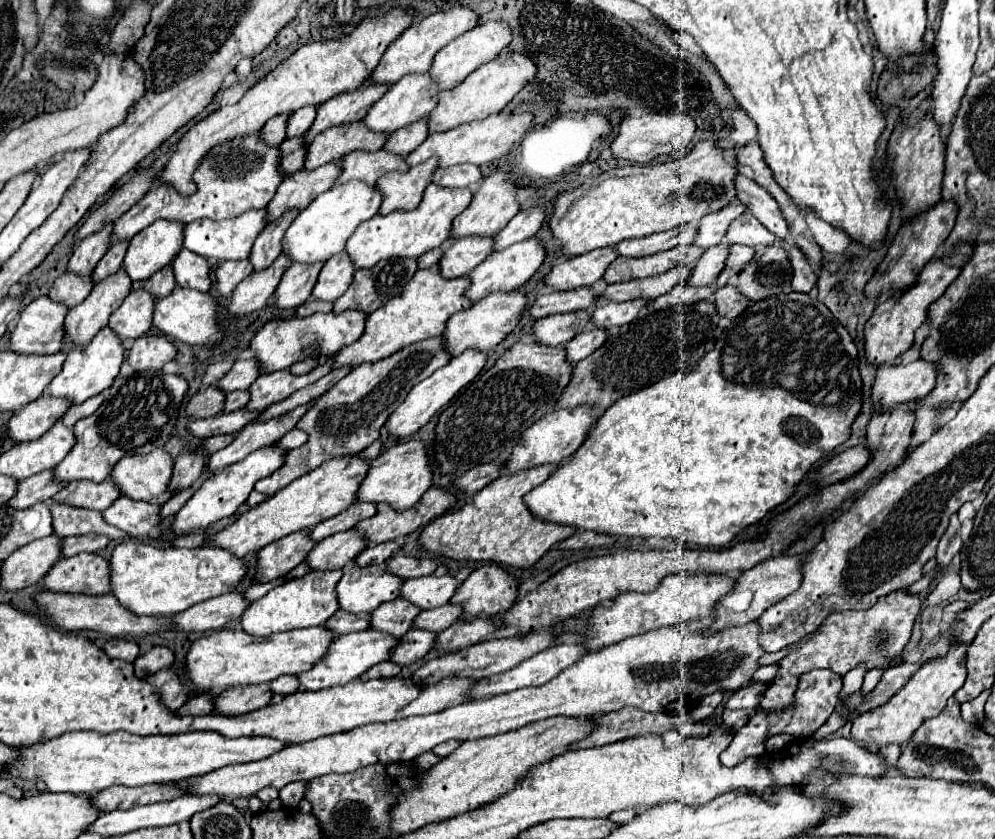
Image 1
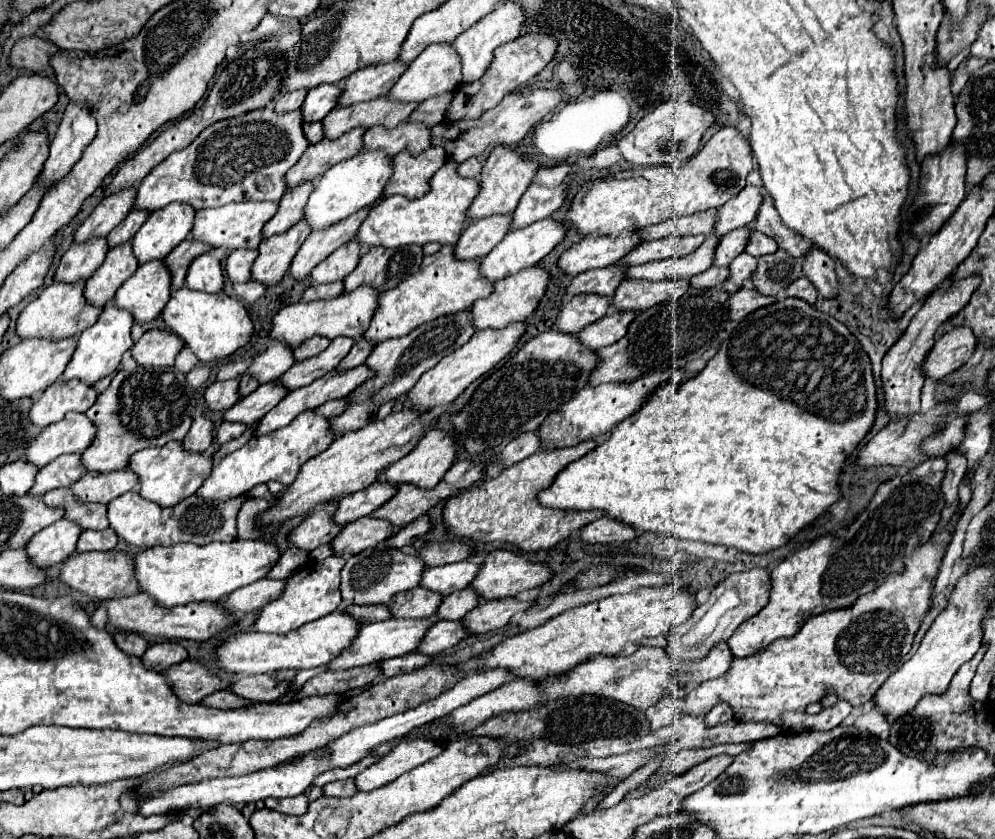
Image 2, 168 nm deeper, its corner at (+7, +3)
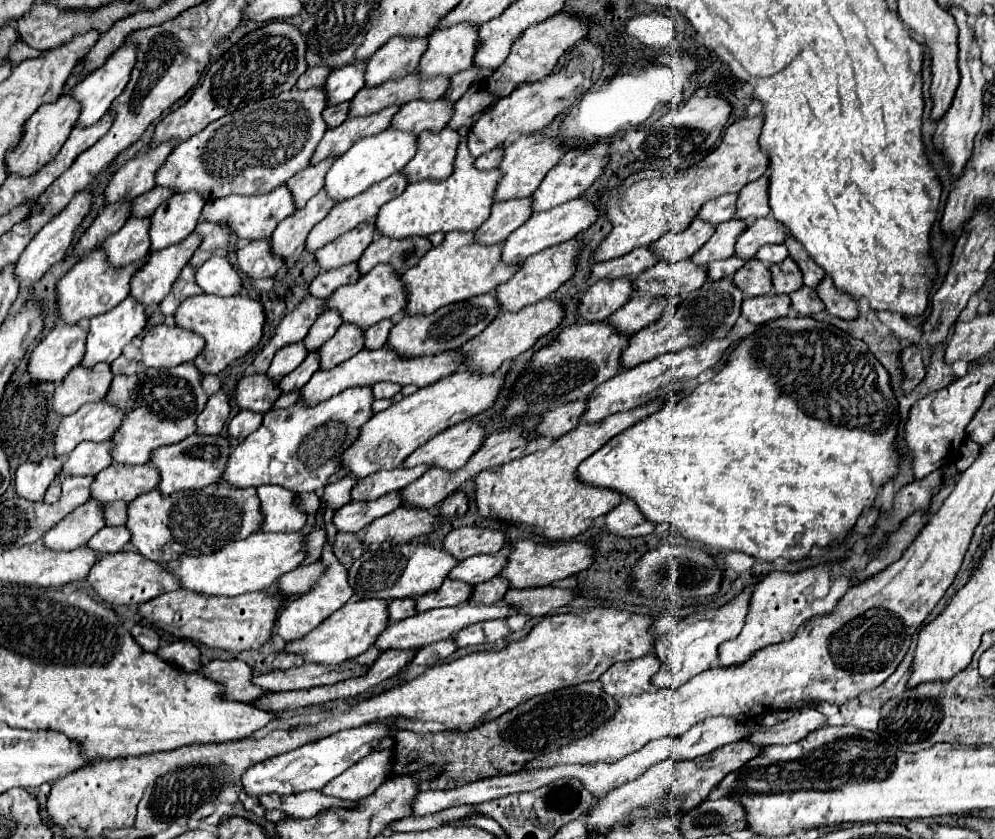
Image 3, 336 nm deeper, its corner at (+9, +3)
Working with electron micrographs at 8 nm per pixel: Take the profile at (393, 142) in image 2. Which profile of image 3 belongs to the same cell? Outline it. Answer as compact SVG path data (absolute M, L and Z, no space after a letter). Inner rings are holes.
M434 100L434 102L410 102L402 106L392 122L390 128L398 128L402 132L416 132L416 136L424 130L430 132L440 132L452 114L452 104L446 104L446 100Z

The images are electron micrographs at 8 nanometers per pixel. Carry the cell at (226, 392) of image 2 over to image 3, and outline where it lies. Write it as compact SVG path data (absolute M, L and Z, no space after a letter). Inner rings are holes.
M266 374L242 376L234 388L234 400L242 410L266 412L280 396L280 392L274 390L274 384L276 382Z

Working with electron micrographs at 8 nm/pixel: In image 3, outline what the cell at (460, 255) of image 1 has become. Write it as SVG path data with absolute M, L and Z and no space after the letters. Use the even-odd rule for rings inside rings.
M530 198L512 200L512 202L506 200L502 204L492 204L492 214L478 230L474 230L474 240L484 246L500 244L518 226L522 226L530 216L532 216Z

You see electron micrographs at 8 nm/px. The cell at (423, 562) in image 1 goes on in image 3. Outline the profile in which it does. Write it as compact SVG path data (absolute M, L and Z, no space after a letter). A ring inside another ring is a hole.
M458 528L452 530L442 544L442 550L456 560L470 558L474 554L494 554L504 546L504 534L490 528Z

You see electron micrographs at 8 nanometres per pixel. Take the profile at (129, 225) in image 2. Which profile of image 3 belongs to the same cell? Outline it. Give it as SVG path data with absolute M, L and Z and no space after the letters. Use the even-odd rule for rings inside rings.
M152 188L150 192L138 196L132 204L130 204L130 216L134 218L150 218L154 214L154 210L172 196L174 192L166 192L166 188Z

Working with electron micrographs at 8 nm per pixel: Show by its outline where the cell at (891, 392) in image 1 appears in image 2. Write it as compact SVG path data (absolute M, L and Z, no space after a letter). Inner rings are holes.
M950 324L950 328L942 334L924 360L926 376L942 380L946 374L958 370L972 358L976 344L978 340L968 326Z

